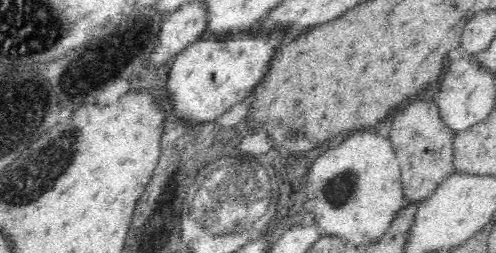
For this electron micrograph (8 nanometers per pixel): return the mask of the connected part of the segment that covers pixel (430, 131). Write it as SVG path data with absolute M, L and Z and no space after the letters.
M434 100L413 103L403 109L397 119L393 119L388 140L400 167L400 184L405 202L418 203L428 198L444 179L454 173L452 137L453 133L438 116Z

